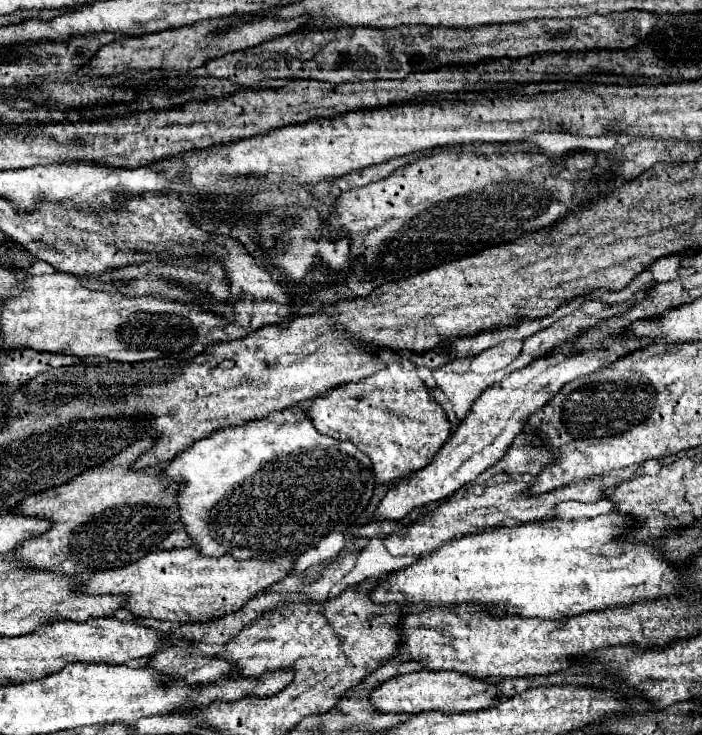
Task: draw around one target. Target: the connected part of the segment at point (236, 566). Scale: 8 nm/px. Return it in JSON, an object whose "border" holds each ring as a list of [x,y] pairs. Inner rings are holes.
{"border":[[[190,548],[178,550],[158,550],[146,554],[142,560],[114,568],[108,572],[98,572],[86,582],[80,582],[76,594],[102,596],[114,594],[124,596],[122,608],[134,618],[156,618],[170,622],[210,622],[226,614],[232,614],[244,606],[258,592],[266,590],[270,584],[280,582],[292,566],[290,558],[276,560],[234,560],[224,558],[206,558]]]}

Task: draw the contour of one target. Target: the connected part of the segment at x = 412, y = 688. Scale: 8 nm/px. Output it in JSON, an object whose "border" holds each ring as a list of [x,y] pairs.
{"border":[[[434,670],[402,674],[370,690],[370,704],[382,714],[416,714],[426,710],[430,712],[440,710],[442,714],[450,716],[458,712],[488,708],[494,698],[496,698],[496,686],[492,682],[468,678],[456,672],[434,672]]]}

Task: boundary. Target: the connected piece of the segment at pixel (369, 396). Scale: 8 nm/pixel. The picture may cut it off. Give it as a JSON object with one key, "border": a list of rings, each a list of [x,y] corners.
{"border":[[[378,350],[382,368],[358,382],[346,382],[308,402],[306,416],[320,434],[354,442],[374,466],[378,482],[392,482],[424,468],[450,436],[450,422],[430,398],[416,364],[394,350]]]}

